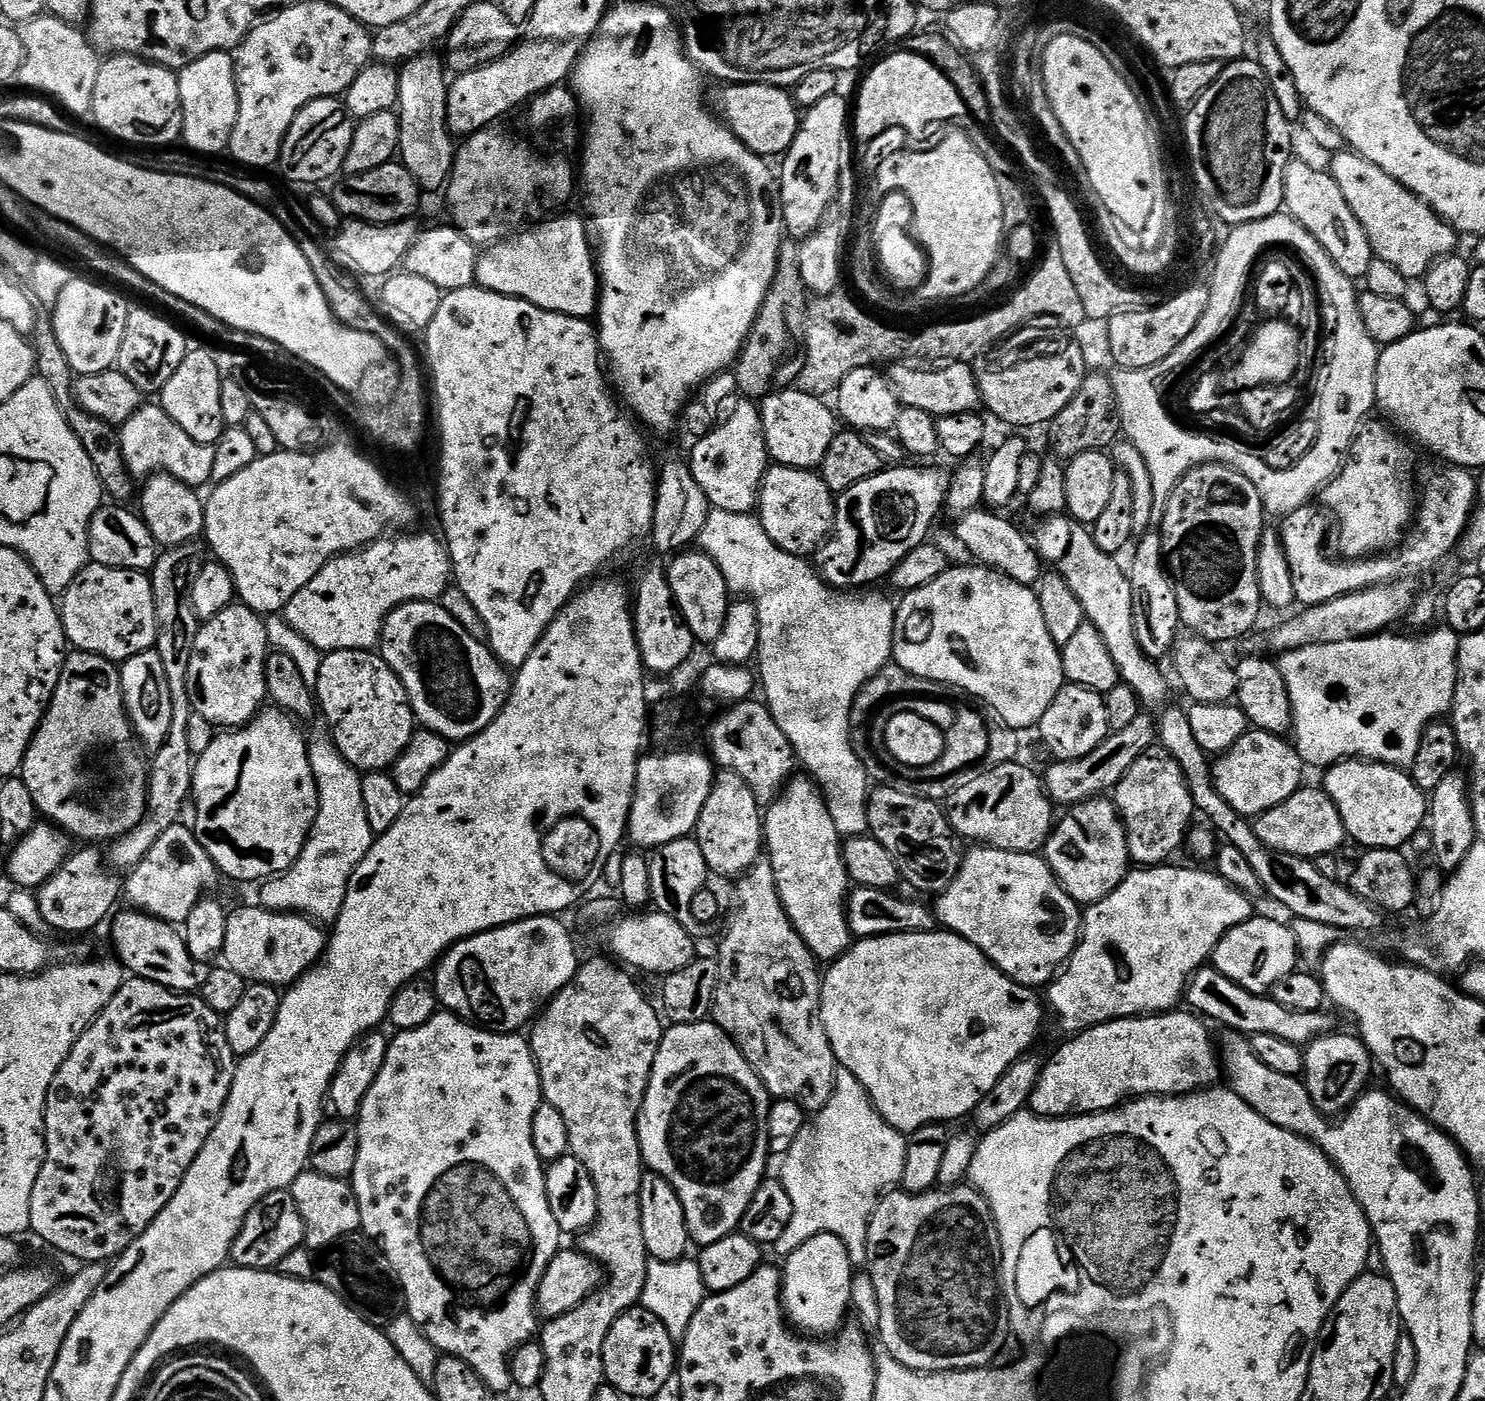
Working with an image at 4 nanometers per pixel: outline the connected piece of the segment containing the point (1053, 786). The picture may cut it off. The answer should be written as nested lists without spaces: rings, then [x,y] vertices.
[[[1142,712],[1121,731],[1109,733],[1097,750],[1091,751],[1085,758],[1076,760],[1053,761],[1046,774],[1043,775],[1045,792],[1049,799],[1057,805],[1071,806],[1095,799],[1106,790],[1113,791],[1124,779],[1126,770],[1134,764],[1138,757],[1145,755],[1157,741],[1155,717]]]

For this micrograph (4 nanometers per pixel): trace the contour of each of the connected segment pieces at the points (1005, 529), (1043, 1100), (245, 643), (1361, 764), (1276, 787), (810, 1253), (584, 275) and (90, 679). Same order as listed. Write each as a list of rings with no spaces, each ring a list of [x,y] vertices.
[[[977,510],[955,521],[956,540],[973,556],[977,565],[994,568],[1019,584],[1035,585],[1042,575],[1042,561],[1036,552],[1035,543],[1020,533],[1016,524],[1011,524],[1004,514],[992,510]]]
[[[1180,1011],[1111,1020],[1065,1039],[1068,1041],[1040,1069],[1040,1077],[1032,1091],[1031,1111],[1038,1116],[1067,1118],[1073,1114],[1108,1112],[1141,1096],[1186,1096],[1190,1092],[1219,1085],[1222,1061],[1217,1041],[1214,1036],[1212,1040],[1208,1033],[1209,1025],[1191,1011]]]
[[[235,602],[200,624],[189,668],[192,711],[220,730],[243,728],[265,707],[266,658],[270,651],[265,617]]]
[[[1349,758],[1339,760],[1323,773],[1324,793],[1338,806],[1344,831],[1361,844],[1361,849],[1403,849],[1404,843],[1425,827],[1429,797],[1417,786],[1405,769],[1377,760]]]
[[[1249,730],[1242,738],[1238,738],[1238,742],[1234,742],[1234,746],[1230,746],[1230,750],[1219,753],[1215,757],[1211,770],[1214,786],[1218,786],[1218,794],[1222,794],[1222,798],[1226,798],[1226,802],[1234,806],[1238,814],[1255,818],[1261,816],[1266,810],[1274,810],[1274,806],[1286,802],[1286,798],[1293,796],[1302,787],[1305,783],[1306,765],[1297,754],[1295,747],[1285,737]]]
[[[818,1234],[802,1242],[782,1264],[780,1298],[787,1323],[812,1338],[828,1338],[839,1333],[845,1323],[844,1315],[850,1312],[853,1275],[850,1254],[834,1234]]]
[[[556,214],[551,218],[509,234],[495,244],[485,247],[476,262],[476,284],[487,292],[497,292],[503,296],[513,296],[530,302],[547,312],[557,312],[567,316],[592,318],[600,307],[600,274],[594,248],[588,245],[588,232],[576,216]]]
[[[69,651],[60,681],[44,713],[40,729],[26,750],[22,779],[34,794],[37,813],[68,833],[73,841],[111,842],[134,830],[148,813],[149,761],[145,758],[120,685],[120,669],[113,661],[89,652]]]

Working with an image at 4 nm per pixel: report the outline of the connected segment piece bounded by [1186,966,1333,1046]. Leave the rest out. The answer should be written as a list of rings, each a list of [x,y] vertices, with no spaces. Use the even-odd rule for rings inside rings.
[[[1211,966],[1199,968],[1189,980],[1186,1004],[1193,1013],[1209,1021],[1217,1020],[1218,1023],[1225,1024],[1223,1026],[1225,1029],[1243,1032],[1249,1037],[1270,1034],[1286,1042],[1307,1046],[1319,1036],[1327,1036],[1333,1031],[1332,1020],[1327,1016],[1327,1011],[1302,1014],[1294,1010],[1286,1010],[1286,1006],[1278,1006],[1278,1002],[1274,1002],[1267,995],[1247,992],[1245,988],[1238,986],[1233,980],[1223,976],[1217,968]]]

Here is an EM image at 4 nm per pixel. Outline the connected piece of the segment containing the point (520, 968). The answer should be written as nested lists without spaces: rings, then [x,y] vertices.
[[[552,914],[546,916],[531,916],[525,920],[515,920],[514,923],[507,924],[505,928],[495,928],[489,932],[483,932],[477,936],[472,936],[468,940],[458,941],[453,948],[448,949],[448,951],[440,957],[434,968],[434,973],[436,972],[436,976],[434,975],[436,997],[440,1000],[440,1008],[453,1012],[453,1014],[459,1016],[461,1020],[467,1020],[469,1024],[474,1024],[494,1032],[510,1032],[516,1034],[521,1030],[527,1029],[529,1025],[537,1019],[538,1013],[547,1008],[548,1003],[570,983],[578,967],[578,959],[576,960],[576,944],[572,941],[572,936],[568,933],[567,926],[560,920],[563,919],[557,918]]]

